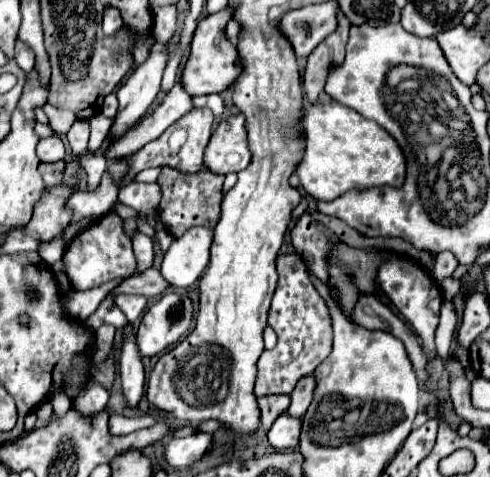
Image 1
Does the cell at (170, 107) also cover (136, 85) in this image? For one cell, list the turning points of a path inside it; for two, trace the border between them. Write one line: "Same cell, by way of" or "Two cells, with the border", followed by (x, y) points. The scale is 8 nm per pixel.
Two cells, with the border (107, 141), (121, 138), (123, 134), (129, 131), (129, 128), (138, 124), (139, 120), (144, 118), (146, 113), (154, 106)

